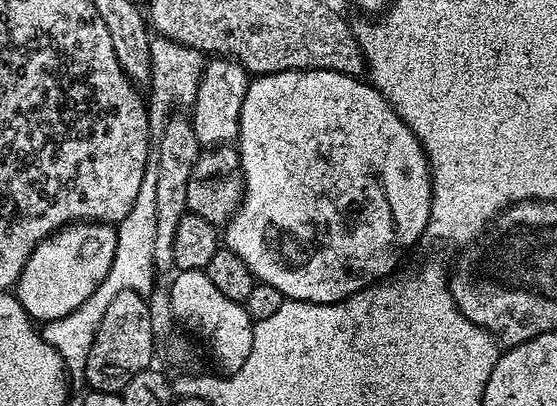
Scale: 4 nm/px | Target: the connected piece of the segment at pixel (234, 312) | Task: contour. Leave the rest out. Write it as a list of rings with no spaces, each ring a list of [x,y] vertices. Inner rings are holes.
[[[204,270],[197,271],[178,271],[175,278],[169,284],[171,294],[171,315],[176,322],[179,321],[191,333],[196,333],[205,344],[211,348],[213,356],[219,360],[219,365],[224,374],[230,375],[236,373],[249,359],[251,350],[251,331],[253,322],[242,305],[227,301],[225,295],[217,291],[209,283]]]

